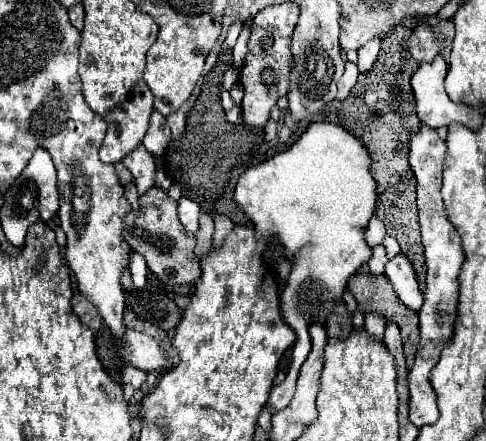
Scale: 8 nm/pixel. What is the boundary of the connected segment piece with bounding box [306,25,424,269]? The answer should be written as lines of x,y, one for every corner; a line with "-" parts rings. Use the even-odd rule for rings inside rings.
400,25
394,33
384,37
376,65
368,73
358,77
352,93
344,101
328,103
324,111
312,115
306,123
338,123
368,147
374,163
372,173
378,183
378,205
374,213
386,225
388,235
392,235
400,243
402,253
410,259
410,263
416,269
424,269
424,247
420,243
420,225
416,211
416,179
408,165
410,135
414,135
420,127
420,119
416,117
414,109
414,93
410,87
410,77
418,69
418,63
414,63
408,53
410,35
412,29

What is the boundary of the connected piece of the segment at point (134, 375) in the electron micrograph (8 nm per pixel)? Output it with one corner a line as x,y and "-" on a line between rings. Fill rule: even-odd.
126,365
122,369
122,383
128,383
132,387
140,387
144,381
146,381
146,373
144,371
140,371
140,369
132,367
132,365

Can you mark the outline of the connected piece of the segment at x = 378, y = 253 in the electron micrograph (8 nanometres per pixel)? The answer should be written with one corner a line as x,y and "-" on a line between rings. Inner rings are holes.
384,245
372,247
372,257
370,257
370,261
368,261
370,273
372,273
372,275
382,275
386,263
388,263
388,257
386,257
386,251
384,251

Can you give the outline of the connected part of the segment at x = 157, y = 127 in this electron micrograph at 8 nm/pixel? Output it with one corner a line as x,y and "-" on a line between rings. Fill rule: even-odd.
158,111
152,113
150,117
150,129
144,137
144,147
148,147
148,151
152,155
162,155
170,143
172,135
170,135
170,127
166,123
166,117
160,115

